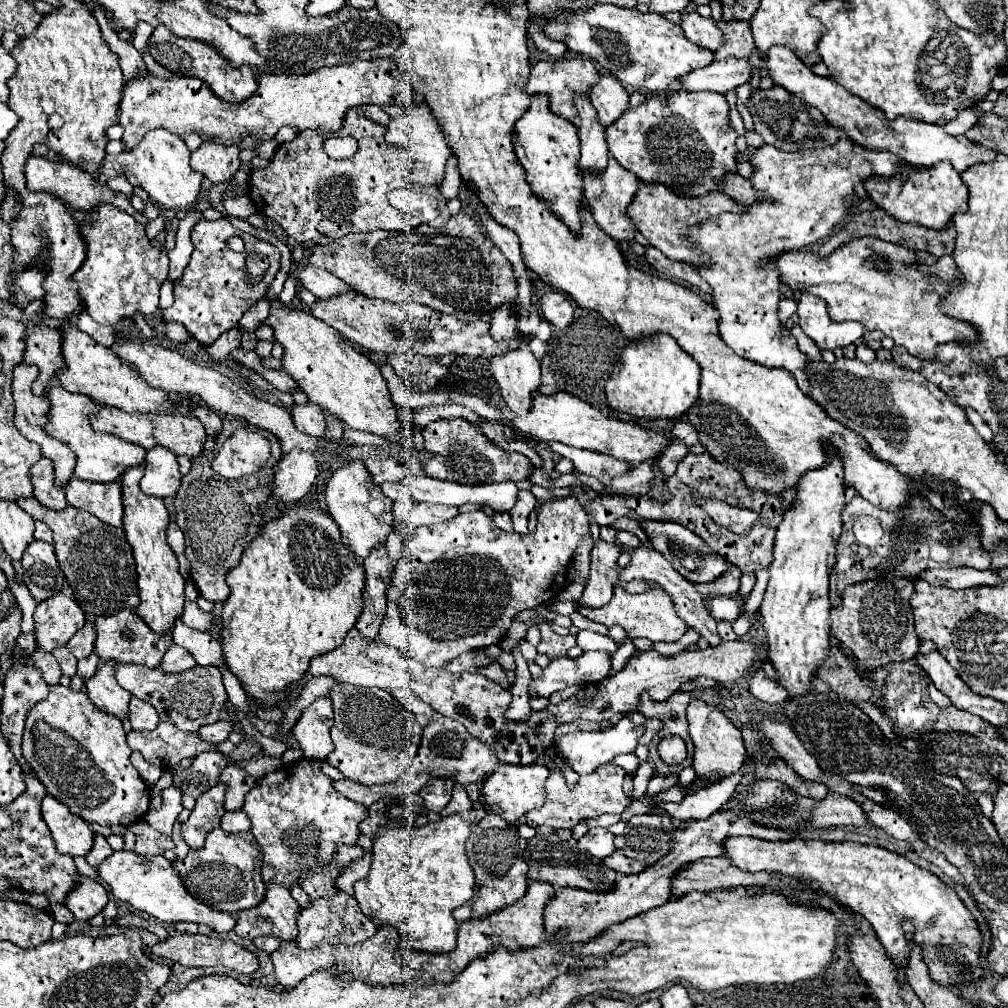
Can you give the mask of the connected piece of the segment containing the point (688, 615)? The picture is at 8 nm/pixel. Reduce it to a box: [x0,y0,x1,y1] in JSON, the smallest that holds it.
[620,546,720,646]

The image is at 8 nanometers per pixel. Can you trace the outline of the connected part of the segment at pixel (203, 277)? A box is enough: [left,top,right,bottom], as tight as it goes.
[162,218,280,346]

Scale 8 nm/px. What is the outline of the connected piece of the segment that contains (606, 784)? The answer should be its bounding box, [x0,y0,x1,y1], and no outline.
[526,764,630,830]

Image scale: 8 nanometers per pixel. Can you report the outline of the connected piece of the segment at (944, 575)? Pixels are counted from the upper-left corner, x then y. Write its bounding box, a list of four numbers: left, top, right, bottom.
[920,568,998,588]

